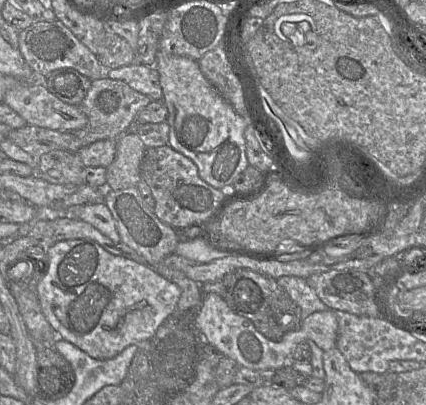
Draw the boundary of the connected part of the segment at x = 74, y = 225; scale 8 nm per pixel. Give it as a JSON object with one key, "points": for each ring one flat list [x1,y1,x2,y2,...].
{"points":[[39,214,34,220,20,224,16,237,25,236,31,236,37,239,50,238,54,242,91,239,113,255,125,257,148,266,146,260,136,251,122,242,114,243,91,224,74,216,47,218,45,214]]}

